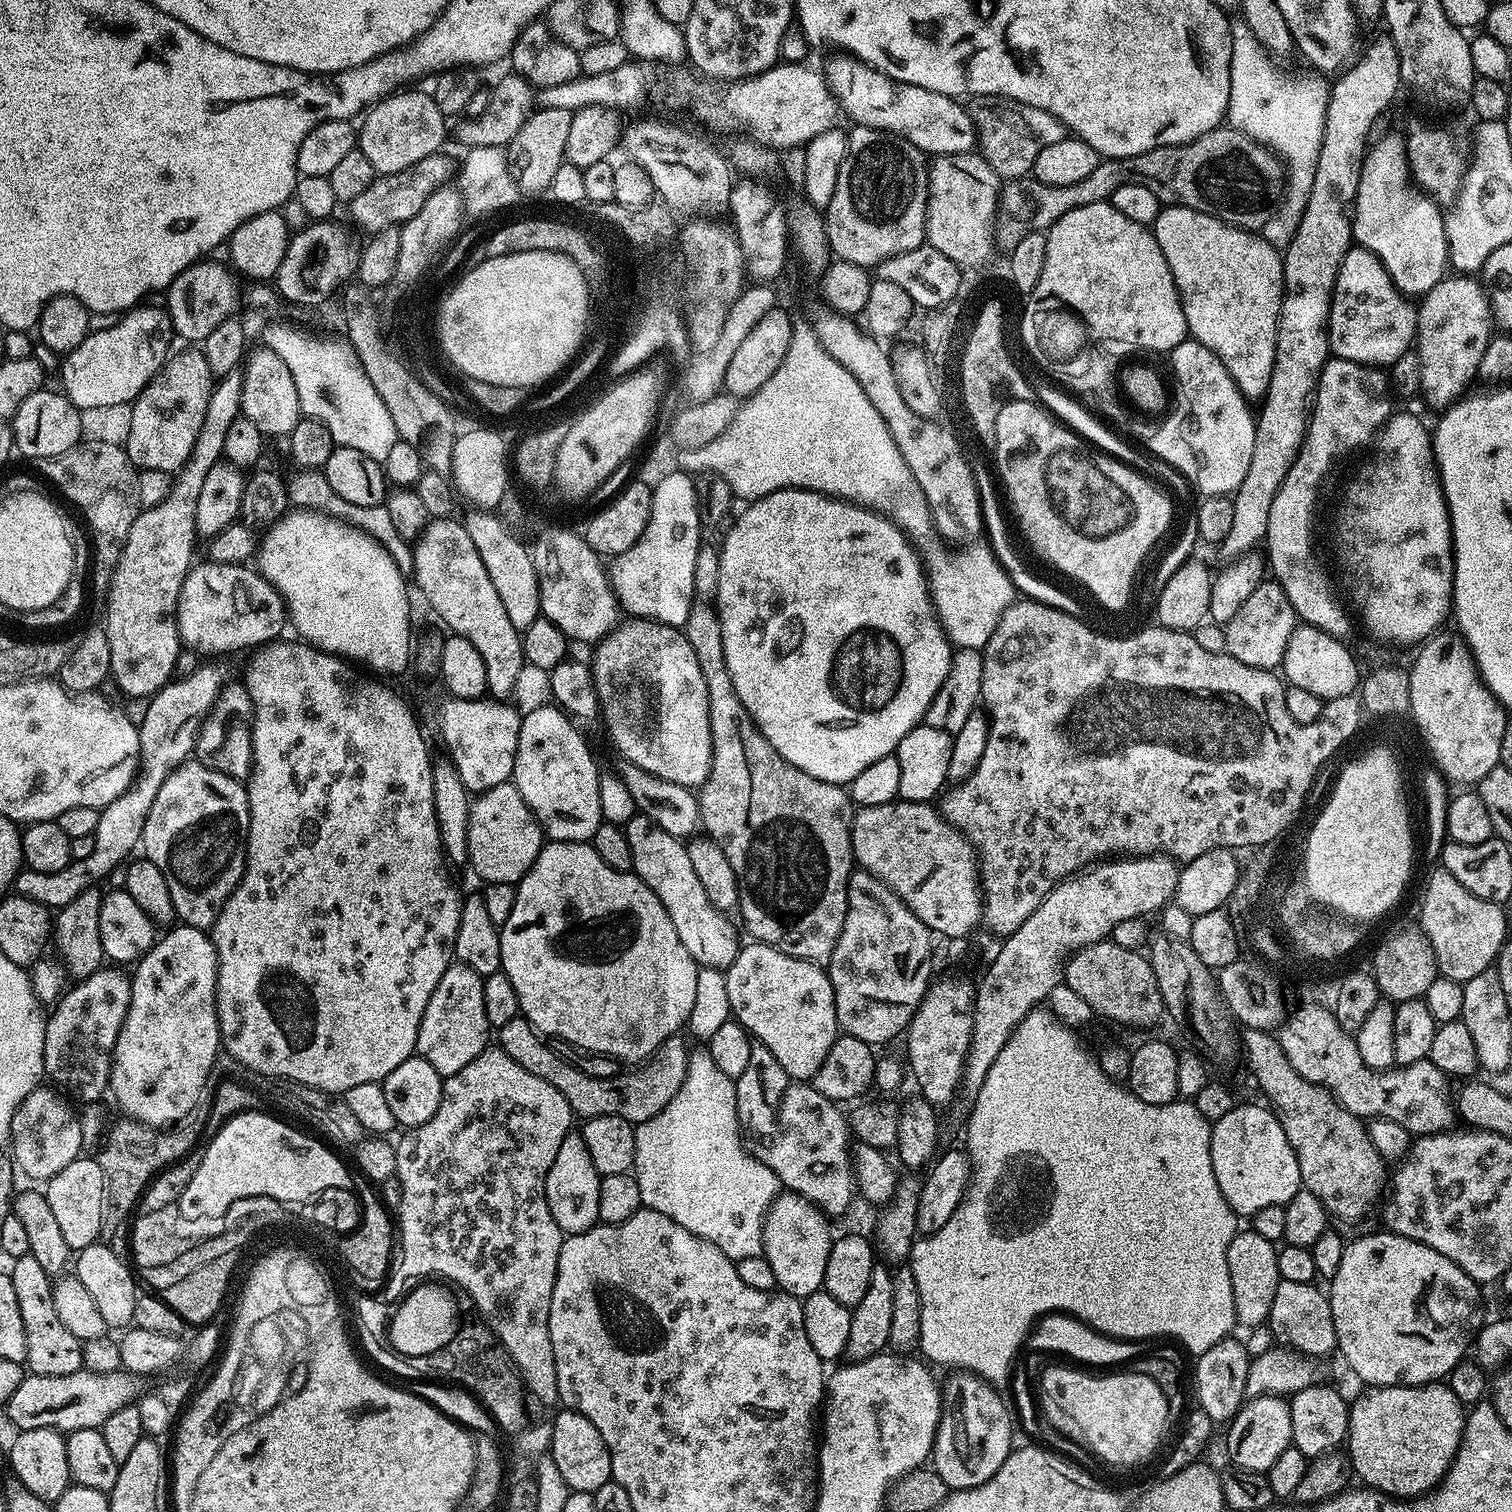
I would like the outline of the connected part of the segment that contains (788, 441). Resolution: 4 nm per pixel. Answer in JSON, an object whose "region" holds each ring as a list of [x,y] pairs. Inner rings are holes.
{"region":[[[793,327],[790,350],[782,358],[782,366],[774,370],[766,386],[762,386],[737,407],[733,420],[726,426],[723,435],[706,449],[709,469],[720,476],[730,486],[737,501],[751,502],[769,496],[783,488],[804,488],[807,492],[823,492],[838,500],[879,513],[887,518],[904,534],[915,542],[914,548],[922,557],[922,568],[926,573],[928,591],[932,598],[932,607],[940,625],[947,632],[958,632],[962,620],[968,616],[970,600],[968,592],[960,592],[960,576],[952,576],[952,560],[944,560],[944,552],[939,544],[929,538],[933,535],[932,509],[923,490],[918,486],[906,458],[898,450],[882,414],[870,406],[870,398],[862,394],[862,386],[822,346],[809,327]]]}

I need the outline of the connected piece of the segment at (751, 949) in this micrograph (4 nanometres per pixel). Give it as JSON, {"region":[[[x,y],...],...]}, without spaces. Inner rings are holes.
{"region":[[[748,942],[726,969],[731,1015],[782,1062],[793,1081],[808,1082],[822,1066],[838,1035],[832,981],[819,963],[799,960],[769,944]]]}

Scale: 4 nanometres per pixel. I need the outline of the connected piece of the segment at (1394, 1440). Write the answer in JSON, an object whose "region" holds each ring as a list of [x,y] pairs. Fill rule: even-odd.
{"region":[[[1447,1383],[1393,1384],[1372,1386],[1354,1400],[1354,1410],[1348,1413],[1346,1451],[1352,1462],[1352,1471],[1361,1476],[1367,1487],[1386,1496],[1411,1498],[1431,1492],[1443,1480],[1456,1456],[1464,1433],[1465,1405],[1448,1388]]]}

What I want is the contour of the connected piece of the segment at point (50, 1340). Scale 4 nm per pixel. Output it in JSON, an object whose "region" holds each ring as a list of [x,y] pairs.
{"region":[[[18,1256],[11,1261],[10,1275],[18,1297],[18,1310],[22,1314],[22,1326],[26,1326],[26,1368],[34,1376],[61,1376],[83,1369],[82,1342],[76,1334],[66,1330],[54,1310],[53,1281],[42,1270],[33,1256]]]}

